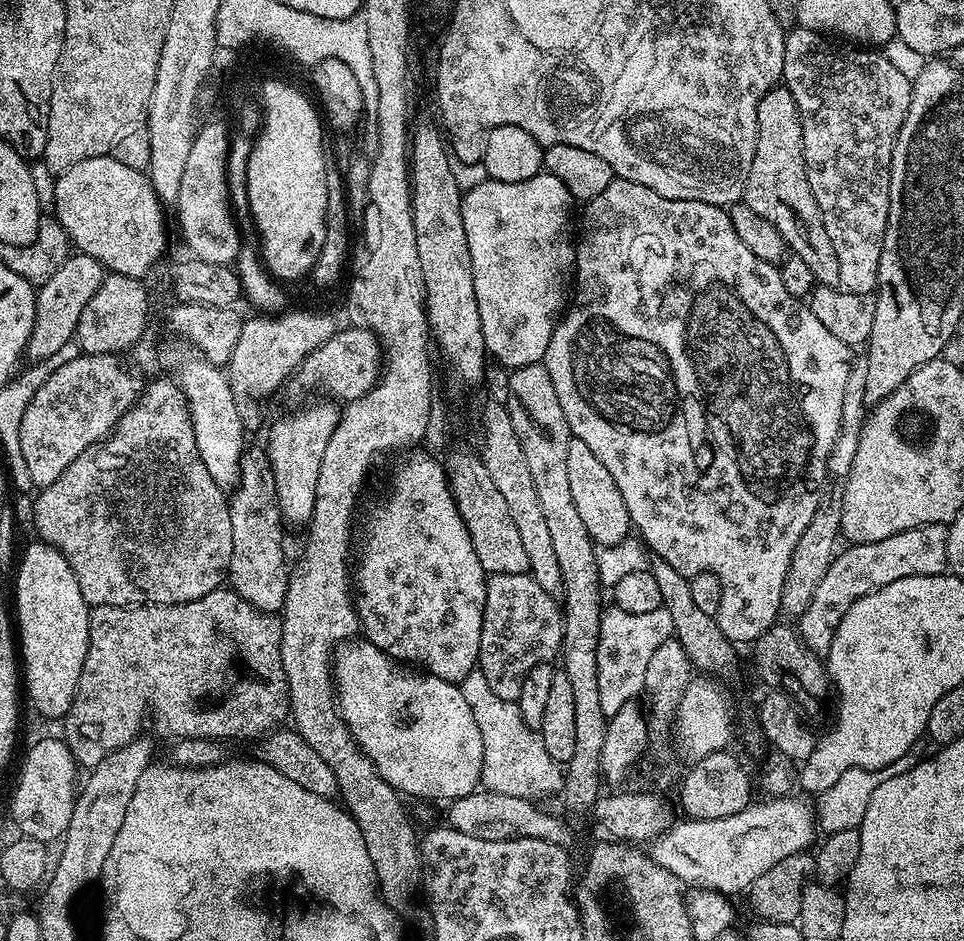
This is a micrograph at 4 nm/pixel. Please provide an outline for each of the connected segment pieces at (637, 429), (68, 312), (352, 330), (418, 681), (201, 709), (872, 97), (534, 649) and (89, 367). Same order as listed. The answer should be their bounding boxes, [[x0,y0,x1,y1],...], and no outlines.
[[542,178,853,645],[28,254,106,362],[287,326,382,402],[334,638,482,802],[63,586,289,769],[782,26,912,296],[478,574,564,701],[22,355,142,489]]

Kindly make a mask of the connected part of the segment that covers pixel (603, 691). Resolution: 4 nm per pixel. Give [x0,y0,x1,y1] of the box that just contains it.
[598,606,672,718]

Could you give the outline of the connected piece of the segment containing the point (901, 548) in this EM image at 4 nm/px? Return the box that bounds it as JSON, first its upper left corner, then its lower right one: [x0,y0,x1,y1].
[798,524,948,657]

